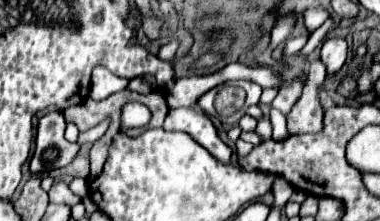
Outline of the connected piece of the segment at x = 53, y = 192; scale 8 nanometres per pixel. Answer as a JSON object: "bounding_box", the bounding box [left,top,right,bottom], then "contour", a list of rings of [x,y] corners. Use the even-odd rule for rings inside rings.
{"bounding_box":[48,183,81,205],"contour":[[[54,183],[52,189],[48,191],[50,195],[50,203],[66,203],[66,205],[76,205],[81,201],[81,198],[74,195],[66,183]]]}

